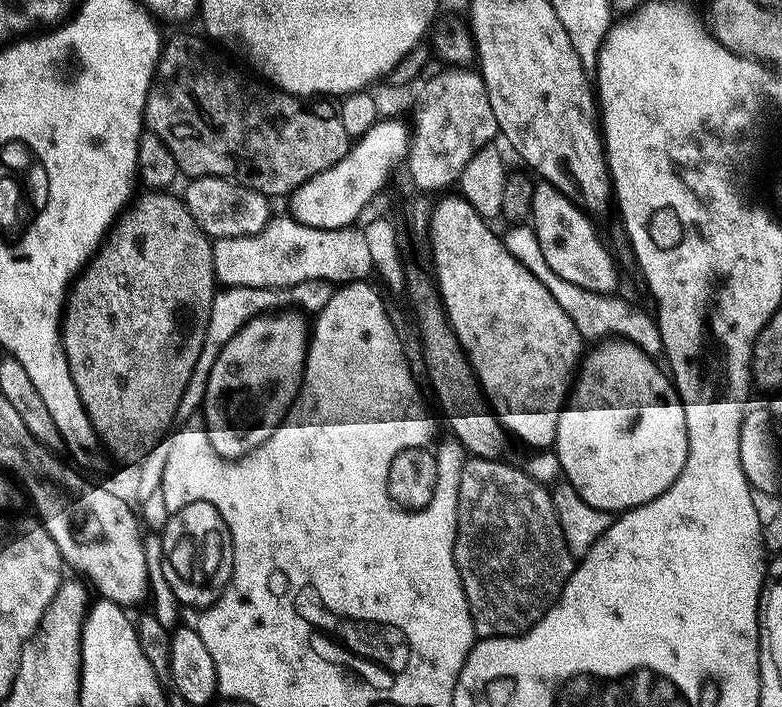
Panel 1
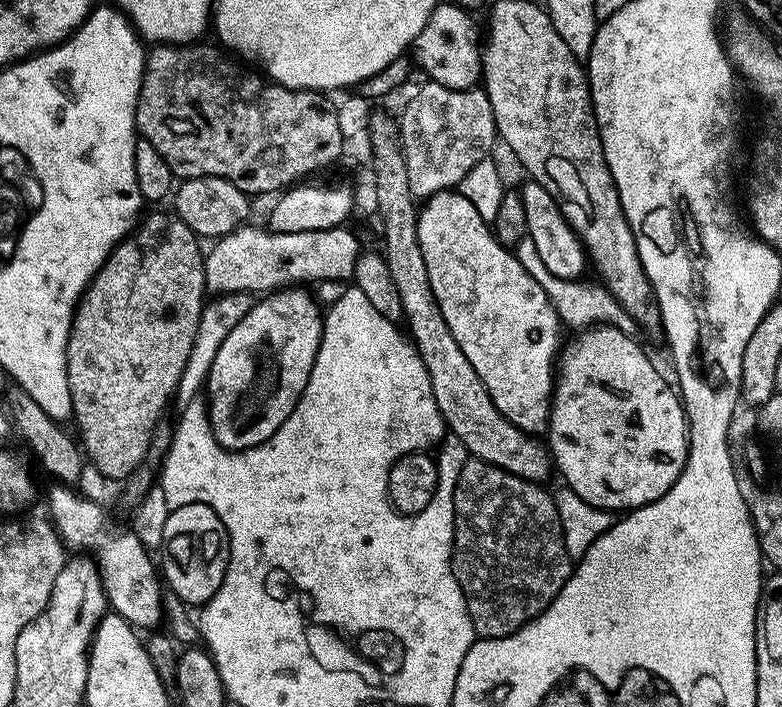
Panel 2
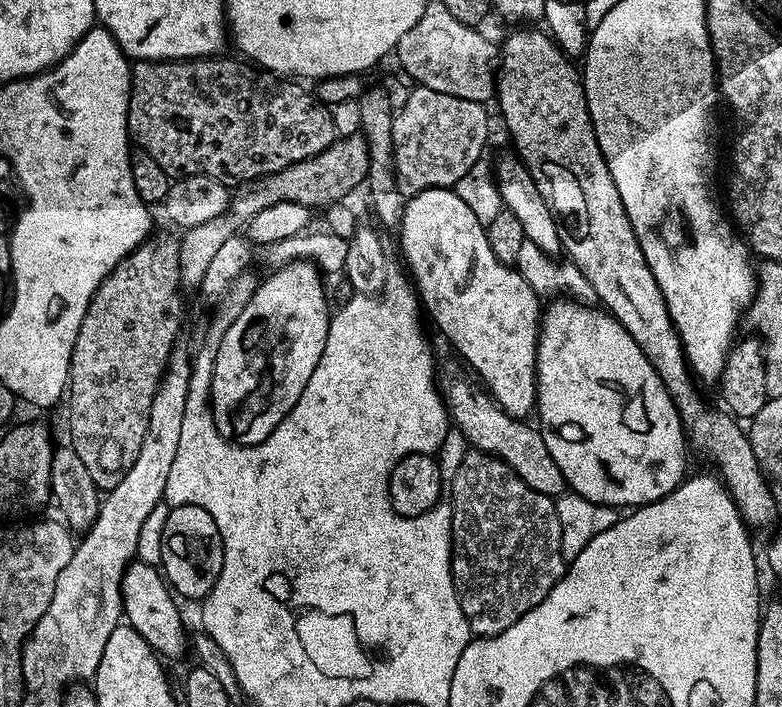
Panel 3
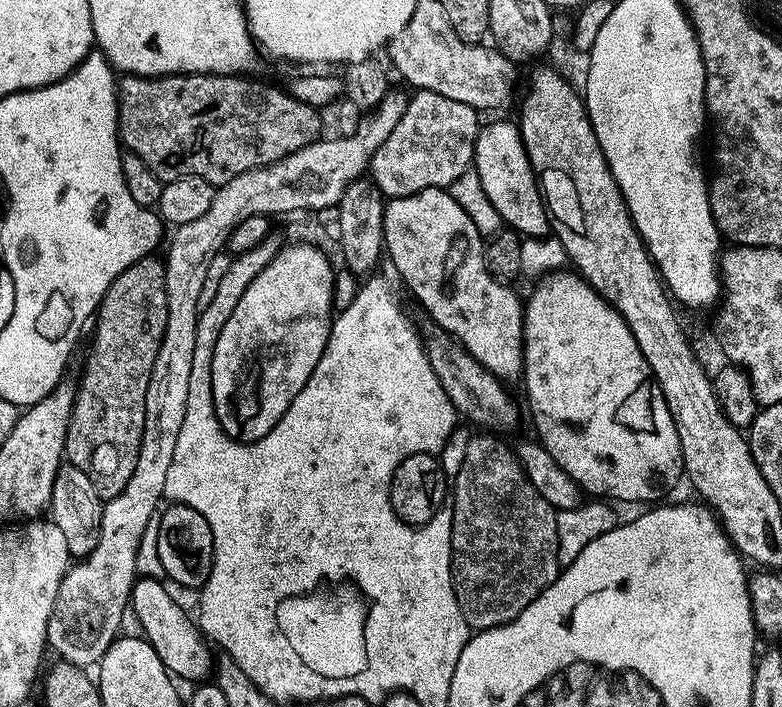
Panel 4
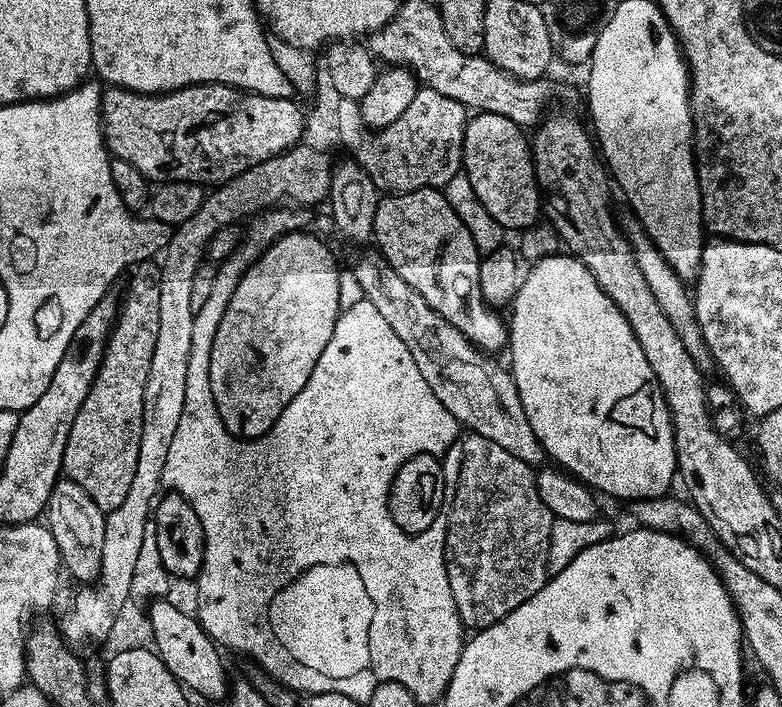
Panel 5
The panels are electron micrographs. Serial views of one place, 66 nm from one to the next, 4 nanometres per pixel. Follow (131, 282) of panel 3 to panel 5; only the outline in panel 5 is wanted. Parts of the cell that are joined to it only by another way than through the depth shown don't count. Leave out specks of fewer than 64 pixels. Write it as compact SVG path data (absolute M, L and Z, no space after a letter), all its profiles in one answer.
M144 262L131 272L128 289L119 301L115 327L105 346L103 364L66 438L62 471L67 479L78 482L106 514L122 506L130 482L134 482L138 446L142 442L144 383L150 374L150 358L154 358L154 342L158 342L160 269L155 263Z

